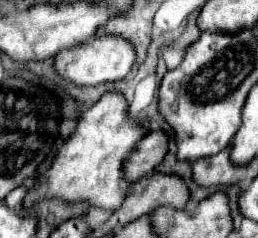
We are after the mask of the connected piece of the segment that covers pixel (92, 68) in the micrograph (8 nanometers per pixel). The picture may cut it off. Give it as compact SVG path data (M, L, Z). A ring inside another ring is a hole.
M99 35L99 37L93 37L91 41L87 41L87 45L77 45L77 47L71 47L71 49L65 49L63 53L59 53L53 61L53 67L63 81L83 87L83 85L119 81L131 71L133 63L135 63L135 49L131 43L127 43L123 37L117 37L117 35L105 35L105 37Z

